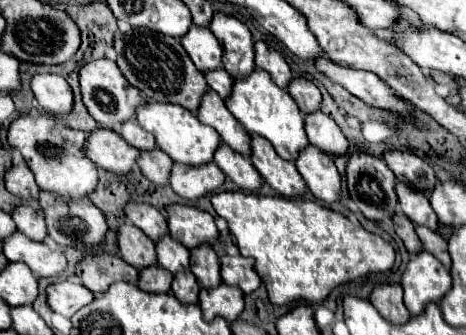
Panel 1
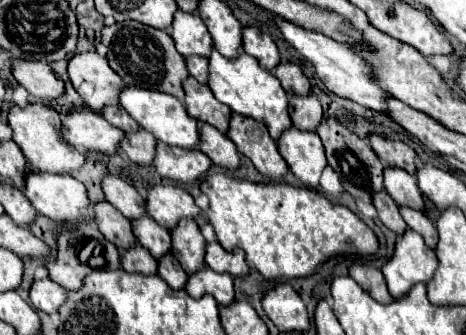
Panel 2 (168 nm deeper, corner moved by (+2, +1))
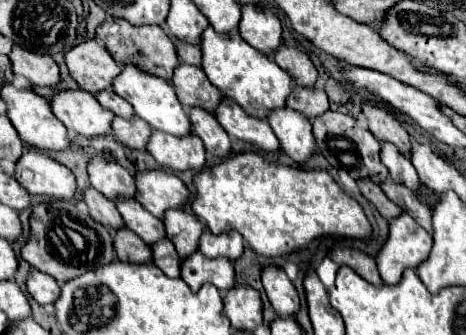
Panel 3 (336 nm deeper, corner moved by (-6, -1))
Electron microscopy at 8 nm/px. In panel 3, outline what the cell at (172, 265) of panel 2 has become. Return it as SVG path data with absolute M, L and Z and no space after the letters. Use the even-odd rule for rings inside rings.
M162 238L152 244L152 262L168 276L178 278L180 276L180 256L176 254L176 248L168 238Z

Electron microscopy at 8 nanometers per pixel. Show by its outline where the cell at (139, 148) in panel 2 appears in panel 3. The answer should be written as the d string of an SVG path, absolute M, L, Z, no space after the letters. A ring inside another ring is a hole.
M116 116L112 120L112 132L116 134L116 138L122 144L126 144L130 148L136 148L136 150L144 150L146 142L152 134L152 128L138 116L132 116L130 120Z

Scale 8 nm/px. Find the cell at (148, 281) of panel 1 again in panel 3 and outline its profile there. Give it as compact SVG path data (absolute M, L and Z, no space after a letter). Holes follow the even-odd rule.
M122 226L120 230L112 230L112 242L114 242L116 256L122 262L146 264L152 258L150 246L144 244L142 238L136 236L136 234L132 234L132 230L128 230L126 226Z

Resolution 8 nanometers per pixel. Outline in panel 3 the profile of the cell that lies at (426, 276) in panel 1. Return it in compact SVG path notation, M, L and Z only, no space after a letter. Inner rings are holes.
M402 212L390 220L390 230L384 246L376 254L378 272L384 284L394 286L402 278L406 268L416 268L420 260L428 256L432 248L432 236L416 224L412 216Z

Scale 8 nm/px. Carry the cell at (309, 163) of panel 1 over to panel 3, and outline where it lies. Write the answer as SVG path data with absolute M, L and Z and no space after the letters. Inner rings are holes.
M276 108L268 114L268 124L280 140L282 150L298 164L306 162L314 152L310 120L292 108Z

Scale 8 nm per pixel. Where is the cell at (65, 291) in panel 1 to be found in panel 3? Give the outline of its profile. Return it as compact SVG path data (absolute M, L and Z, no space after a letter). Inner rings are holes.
M32 270L26 278L26 290L28 294L38 302L38 304L52 304L56 300L56 294L60 294L60 286L58 282L38 270Z

